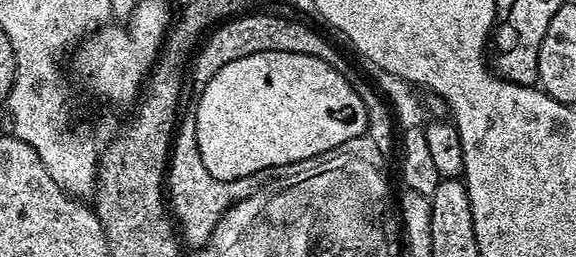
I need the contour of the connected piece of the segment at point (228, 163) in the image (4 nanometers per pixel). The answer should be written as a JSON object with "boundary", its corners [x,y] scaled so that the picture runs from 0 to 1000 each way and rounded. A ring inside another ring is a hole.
{"boundary":[[[438,206],[438,222],[422,214],[410,237],[396,237],[380,276],[370,280],[365,304],[356,311],[351,374],[344,385],[344,420],[335,420],[340,455],[340,549],[347,564],[347,626],[354,626],[354,658],[368,673],[368,689],[385,693],[389,704],[403,704],[406,693],[431,689],[448,661],[465,658],[467,646],[500,642],[503,630],[528,626],[549,611],[569,584],[580,584],[597,549],[615,545],[618,533],[637,521],[635,506],[635,412],[632,393],[618,362],[618,346],[608,327],[606,304],[592,292],[583,265],[561,218],[530,214],[528,206]]]}

